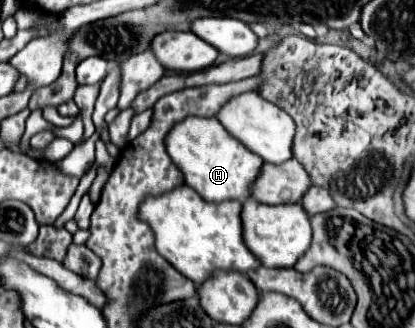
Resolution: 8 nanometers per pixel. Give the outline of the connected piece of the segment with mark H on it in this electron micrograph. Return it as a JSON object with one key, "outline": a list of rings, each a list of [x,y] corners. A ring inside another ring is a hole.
{"outline":[[[191,117],[191,119],[183,119],[183,123],[177,123],[177,127],[173,127],[167,133],[167,153],[171,155],[171,161],[175,163],[175,167],[179,167],[179,171],[183,171],[185,185],[195,189],[205,201],[215,201],[215,203],[227,201],[227,199],[243,201],[245,197],[249,197],[249,187],[257,179],[261,165],[263,165],[263,159],[259,159],[259,155],[247,151],[243,147],[243,143],[239,143],[233,135],[227,135],[227,129],[217,119]]]}

